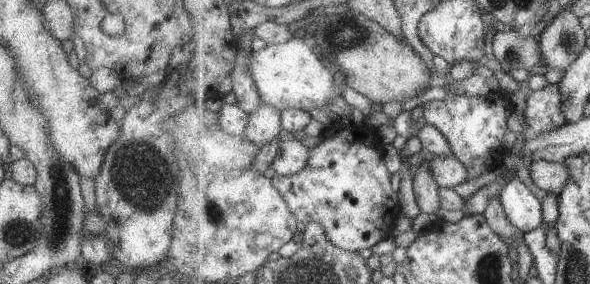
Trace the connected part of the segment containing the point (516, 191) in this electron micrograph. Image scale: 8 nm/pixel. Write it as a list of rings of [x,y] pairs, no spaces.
[[[523,174],[518,175],[504,188],[501,200],[509,219],[526,234],[544,223],[542,199],[532,191],[529,179]]]

